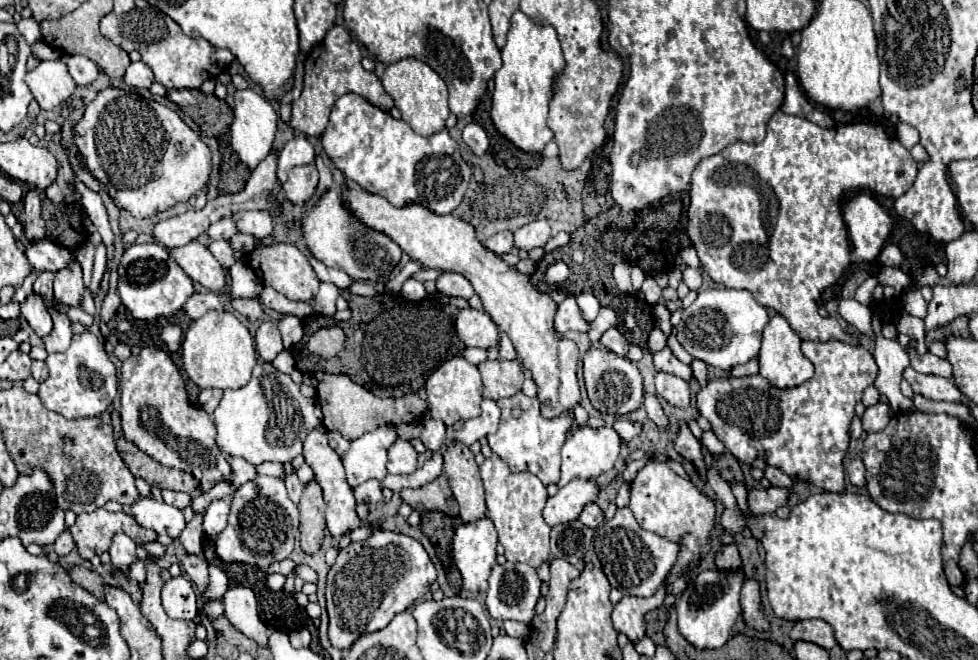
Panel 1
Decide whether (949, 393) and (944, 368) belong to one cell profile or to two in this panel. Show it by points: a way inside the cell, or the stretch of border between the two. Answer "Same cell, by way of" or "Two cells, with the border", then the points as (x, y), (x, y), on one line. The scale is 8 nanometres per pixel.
Two cells, with the border (910, 367), (916, 370), (916, 372), (921, 372), (922, 374), (943, 376), (944, 378), (954, 379)

